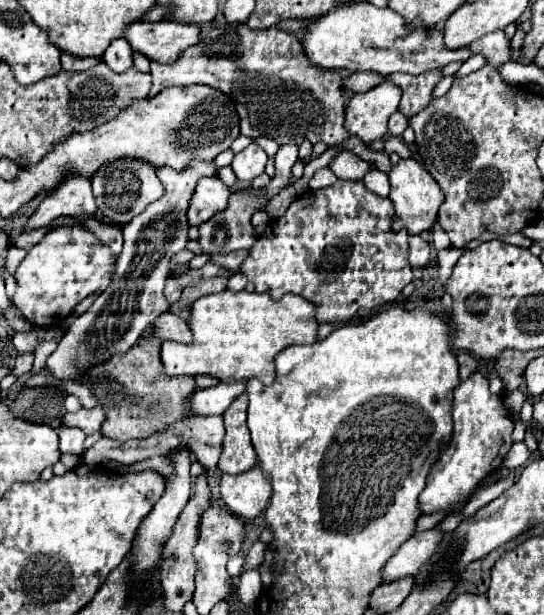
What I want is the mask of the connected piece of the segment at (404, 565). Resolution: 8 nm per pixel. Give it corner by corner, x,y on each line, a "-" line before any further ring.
429,529
423,533
417,533
409,541
399,547
399,551
383,565
381,571
381,583
393,583
395,579
403,579
409,575
415,575
419,567
433,555
437,545
443,541
443,533
437,529

